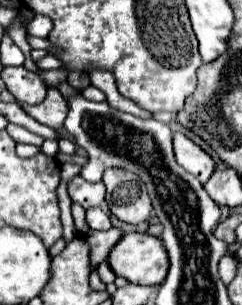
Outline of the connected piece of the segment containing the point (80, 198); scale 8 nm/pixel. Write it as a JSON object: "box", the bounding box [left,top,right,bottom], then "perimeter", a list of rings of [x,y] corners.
{"box":[68,175,106,209],"perimeter":[[[76,175],[68,181],[68,195],[74,203],[82,205],[84,209],[90,209],[104,203],[106,189],[104,189],[104,183],[88,183],[86,179]]]}

